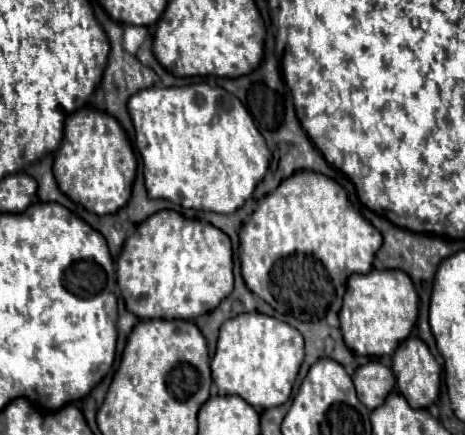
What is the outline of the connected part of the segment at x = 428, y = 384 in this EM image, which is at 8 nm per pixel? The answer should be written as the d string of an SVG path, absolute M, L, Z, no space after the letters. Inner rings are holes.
M409 336L405 342L401 342L401 346L392 355L391 369L397 378L398 391L405 396L411 408L427 408L439 396L441 368L421 338Z

